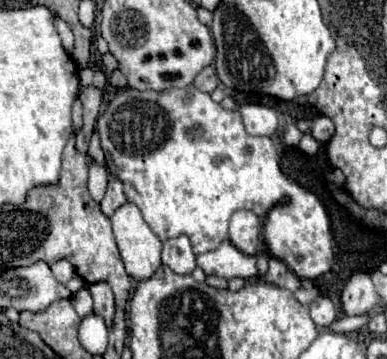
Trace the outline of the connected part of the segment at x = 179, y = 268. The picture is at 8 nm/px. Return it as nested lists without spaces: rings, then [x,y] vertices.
[[[187,236],[171,238],[163,244],[163,264],[177,274],[191,274],[197,266],[197,256],[193,254],[191,242]]]

